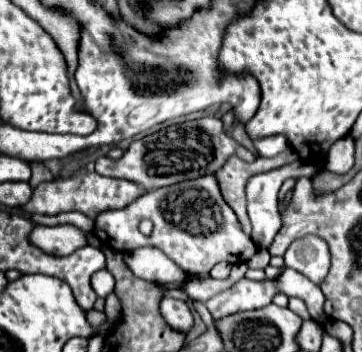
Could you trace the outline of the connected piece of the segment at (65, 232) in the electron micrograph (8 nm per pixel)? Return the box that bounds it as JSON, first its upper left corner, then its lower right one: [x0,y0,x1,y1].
[30,224,88,256]

